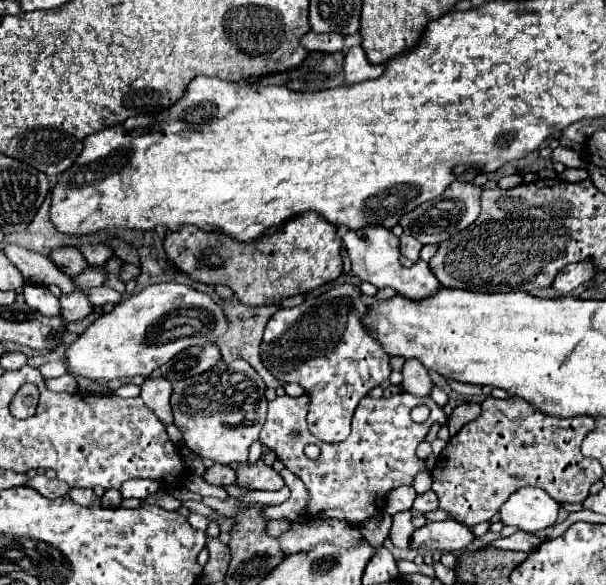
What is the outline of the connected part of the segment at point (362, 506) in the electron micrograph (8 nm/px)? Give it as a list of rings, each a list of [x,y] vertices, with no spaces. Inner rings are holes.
[[[397,393],[391,399],[371,399],[371,397],[363,397],[355,409],[353,415],[353,429],[351,435],[343,441],[343,443],[323,443],[319,439],[315,439],[309,429],[307,429],[307,409],[309,409],[309,397],[289,397],[289,395],[281,395],[275,397],[273,401],[269,401],[269,411],[267,411],[267,421],[261,429],[261,443],[267,445],[269,449],[273,449],[277,453],[277,457],[283,461],[283,465],[293,471],[297,477],[301,477],[301,481],[305,483],[307,491],[309,491],[309,501],[305,507],[305,513],[313,519],[341,519],[345,523],[351,525],[361,525],[369,519],[373,519],[375,515],[379,515],[383,511],[383,499],[385,495],[401,485],[413,485],[413,479],[417,473],[421,471],[429,471],[425,461],[421,461],[417,457],[417,445],[427,437],[431,425],[437,423],[445,423],[447,415],[441,411],[441,407],[437,403],[433,403],[433,399],[427,397],[417,397],[411,393]],[[417,405],[427,405],[431,409],[431,415],[425,423],[415,423],[411,419],[411,409]],[[315,443],[321,449],[319,459],[309,459],[303,449]]]

